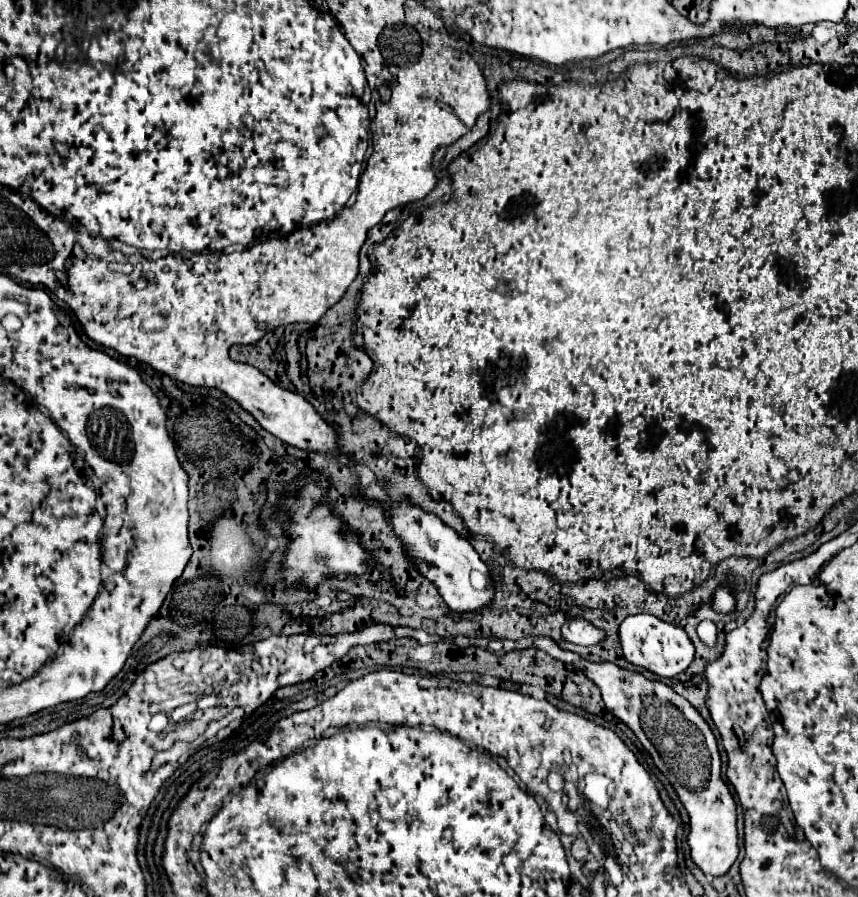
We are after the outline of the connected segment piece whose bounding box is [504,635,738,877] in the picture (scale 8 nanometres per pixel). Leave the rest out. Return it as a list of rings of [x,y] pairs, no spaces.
[[[528,635],[520,641],[504,639],[504,651],[526,649],[526,647],[542,649],[554,659],[574,665],[600,687],[606,709],[636,733],[644,749],[652,755],[656,767],[672,783],[682,805],[686,807],[690,815],[688,845],[690,845],[692,861],[706,875],[714,875],[714,877],[724,875],[738,857],[736,803],[730,789],[722,781],[722,771],[720,771],[722,761],[720,761],[716,737],[710,725],[698,713],[698,709],[692,707],[688,699],[678,695],[672,687],[668,687],[662,681],[646,679],[642,673],[622,669],[612,661],[602,661],[602,663],[586,661],[578,653],[560,649],[558,643],[550,637]]]

